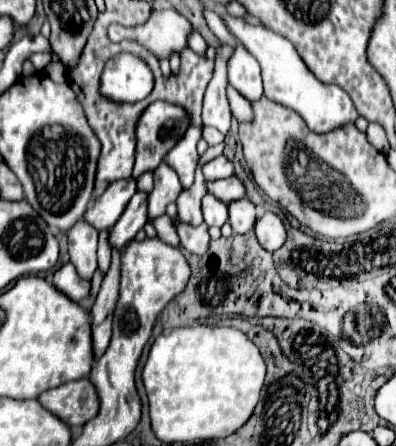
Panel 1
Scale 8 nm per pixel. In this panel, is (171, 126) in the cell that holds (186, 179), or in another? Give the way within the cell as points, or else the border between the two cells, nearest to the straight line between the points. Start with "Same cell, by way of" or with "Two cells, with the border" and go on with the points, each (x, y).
Two cells, with the border (164, 162), (167, 153), (169, 153), (169, 151), (180, 140), (182, 140), (182, 138), (185, 136), (185, 133), (190, 129), (190, 126), (192, 126)

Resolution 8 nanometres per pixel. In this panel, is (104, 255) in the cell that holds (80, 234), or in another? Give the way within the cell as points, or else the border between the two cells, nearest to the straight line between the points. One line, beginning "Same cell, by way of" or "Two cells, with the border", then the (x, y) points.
Two cells, with the border (98, 270), (97, 250), (99, 232)

